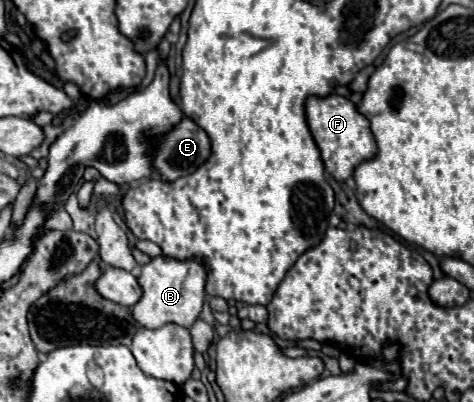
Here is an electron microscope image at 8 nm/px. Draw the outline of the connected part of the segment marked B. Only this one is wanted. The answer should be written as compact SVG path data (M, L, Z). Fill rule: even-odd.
M166 255L154 257L150 263L146 263L142 267L142 273L138 277L144 295L132 307L134 319L148 329L158 329L166 323L192 327L192 323L198 319L202 305L204 305L206 277L208 277L208 271L206 271L204 259L194 257L194 259L178 261L178 259L172 259Z

